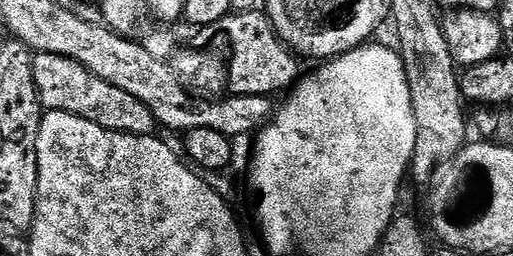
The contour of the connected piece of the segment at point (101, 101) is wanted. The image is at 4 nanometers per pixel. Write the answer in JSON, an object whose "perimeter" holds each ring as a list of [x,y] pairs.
{"perimeter":[[[37,52],[33,56],[33,82],[37,86],[39,102],[47,112],[68,112],[77,118],[85,118],[105,130],[128,132],[134,136],[149,136],[156,131],[155,115],[133,94],[97,78],[81,62],[65,58],[61,54]]]}

